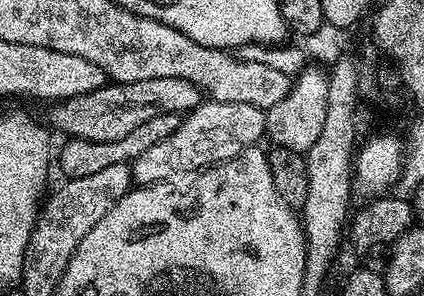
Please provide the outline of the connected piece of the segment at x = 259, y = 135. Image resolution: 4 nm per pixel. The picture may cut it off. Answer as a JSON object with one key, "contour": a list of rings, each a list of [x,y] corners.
{"contour":[[[203,101],[195,111],[183,118],[176,133],[168,133],[164,141],[140,153],[132,164],[135,184],[149,185],[173,180],[181,171],[197,173],[215,163],[223,163],[249,147],[261,144],[266,134],[266,111],[244,101]]]}

